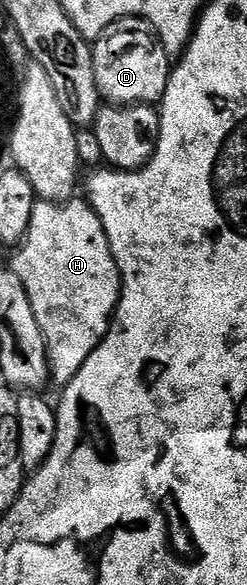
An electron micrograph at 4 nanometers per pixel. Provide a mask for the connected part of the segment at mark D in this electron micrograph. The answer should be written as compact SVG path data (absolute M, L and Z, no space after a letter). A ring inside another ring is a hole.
M126 16L106 27L93 41L92 62L99 97L110 106L157 105L164 98L172 71L172 57L164 50L162 40L139 16Z

